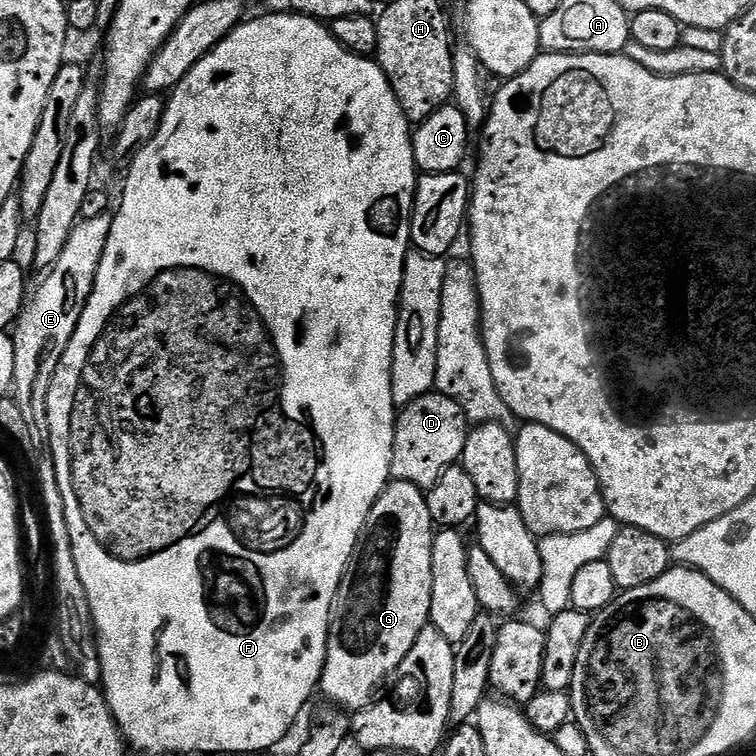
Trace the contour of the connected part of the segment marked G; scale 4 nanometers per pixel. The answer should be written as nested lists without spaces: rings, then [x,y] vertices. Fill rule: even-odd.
[[[389,482],[366,518],[340,589],[336,592],[336,603],[332,605],[332,625],[328,627],[328,653],[319,687],[319,691],[325,692],[328,695],[325,697],[331,703],[345,710],[369,708],[381,695],[380,687],[389,683],[390,677],[400,667],[406,654],[410,654],[410,646],[418,642],[418,634],[429,627],[433,537],[434,525],[430,518],[427,495],[410,482]]]

